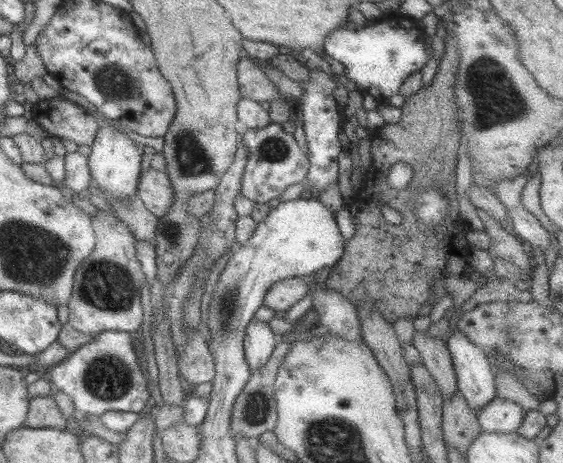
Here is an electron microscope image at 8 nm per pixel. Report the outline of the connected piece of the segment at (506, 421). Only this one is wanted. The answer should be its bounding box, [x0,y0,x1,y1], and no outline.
[477,397,526,432]

